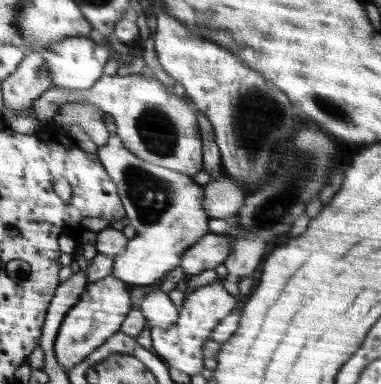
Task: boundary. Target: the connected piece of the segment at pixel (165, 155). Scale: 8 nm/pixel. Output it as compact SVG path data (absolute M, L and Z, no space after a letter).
M144 73L126 76L103 75L103 78L89 90L51 87L35 99L31 109L37 119L44 122L52 119L62 104L75 101L87 101L109 112L115 121L116 135L122 139L123 146L139 158L191 176L203 170L200 128L197 128L193 109L185 104L183 98L159 84L155 77L151 78Z

